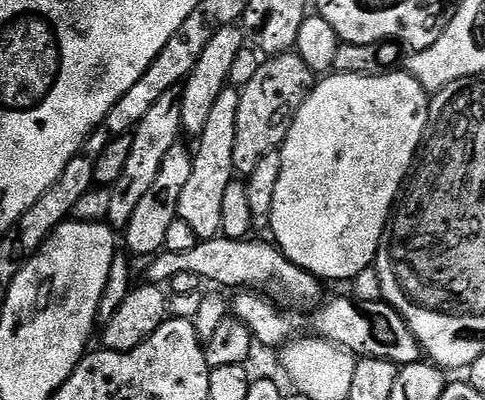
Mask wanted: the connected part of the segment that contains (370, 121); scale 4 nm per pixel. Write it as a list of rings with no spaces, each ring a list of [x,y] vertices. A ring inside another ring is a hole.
[[[406,70],[399,72],[387,72],[362,76],[361,74],[345,74],[335,72],[327,74],[316,83],[311,93],[305,98],[305,102],[297,110],[295,120],[291,124],[289,134],[285,138],[282,149],[279,152],[281,158],[281,178],[277,178],[277,194],[273,194],[273,210],[269,232],[272,232],[274,243],[279,251],[297,266],[301,266],[307,272],[318,276],[324,282],[330,280],[351,280],[359,276],[363,271],[370,269],[375,262],[375,255],[379,253],[379,245],[383,243],[383,234],[387,230],[387,221],[397,203],[397,197],[403,187],[403,181],[414,164],[423,143],[423,135],[427,133],[427,109],[429,107],[429,93],[426,88],[417,82]]]

